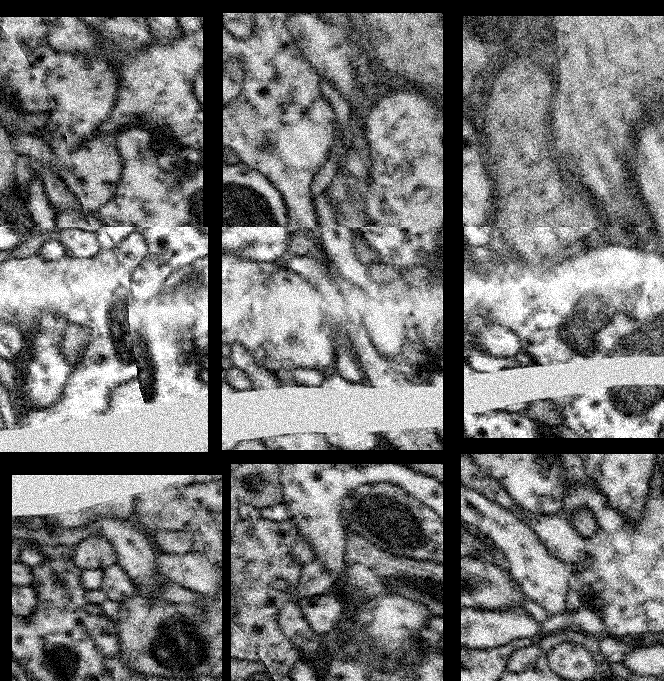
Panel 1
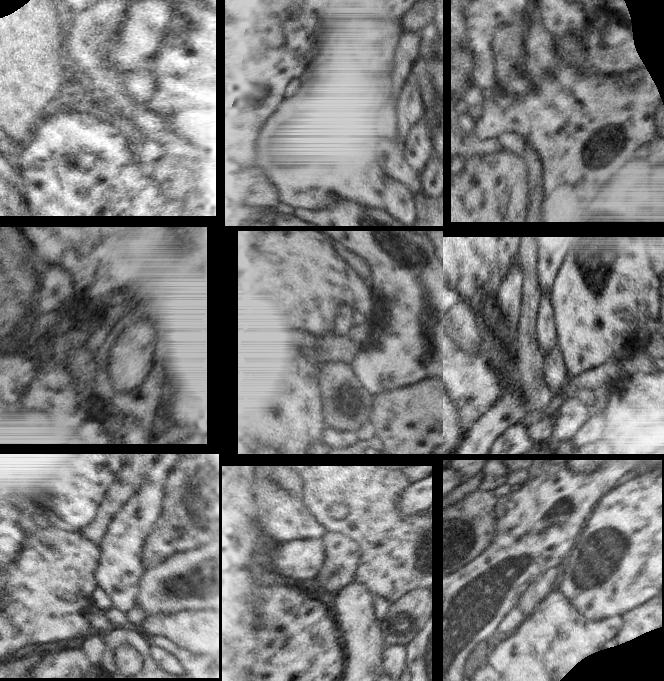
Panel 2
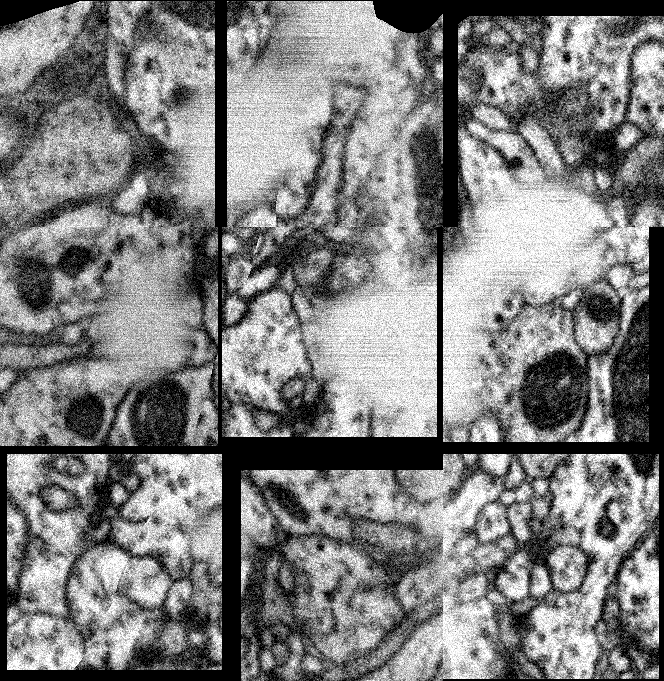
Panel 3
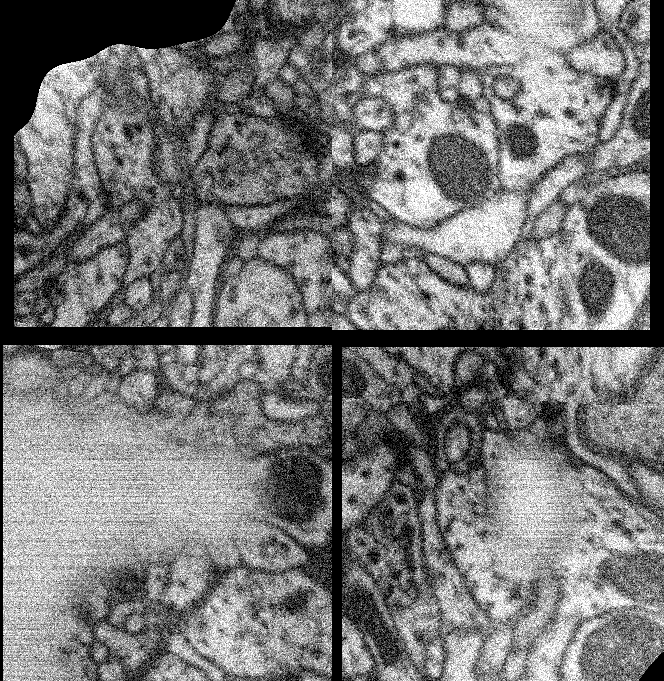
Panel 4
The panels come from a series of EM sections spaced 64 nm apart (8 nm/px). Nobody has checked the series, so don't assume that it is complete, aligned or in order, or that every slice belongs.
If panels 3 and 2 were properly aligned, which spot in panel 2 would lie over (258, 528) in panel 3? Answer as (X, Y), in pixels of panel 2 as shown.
(387, 191)

